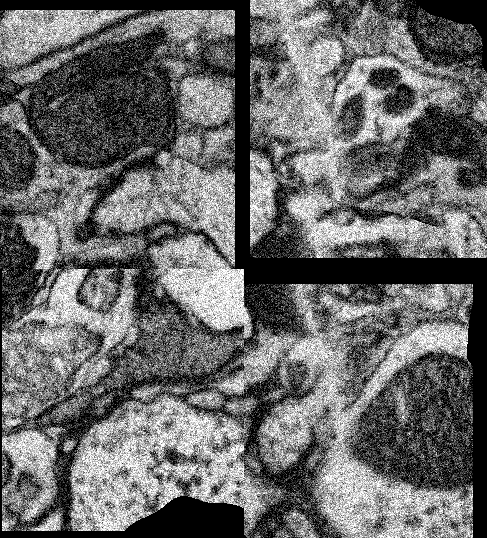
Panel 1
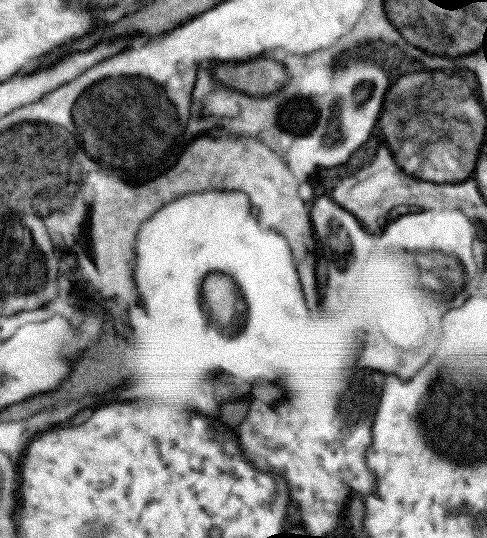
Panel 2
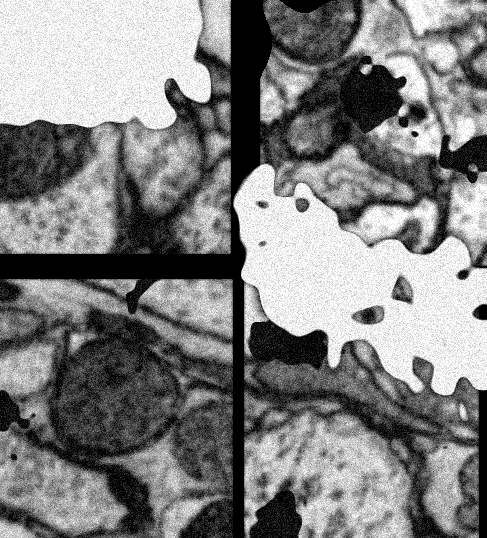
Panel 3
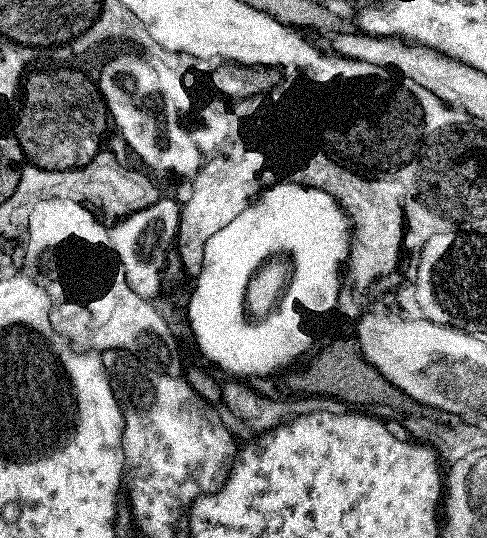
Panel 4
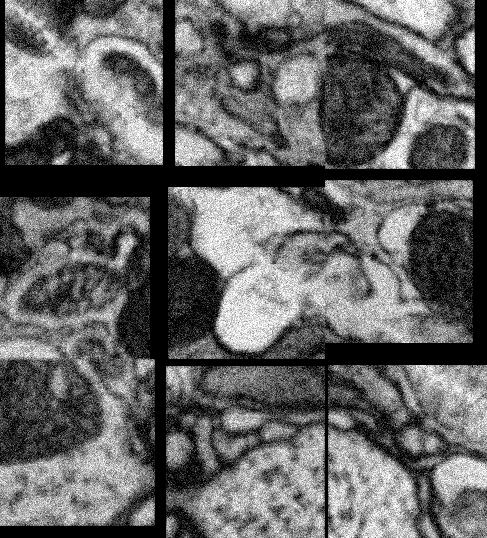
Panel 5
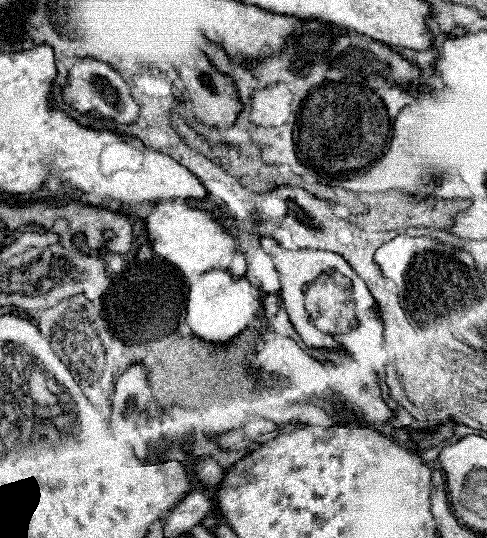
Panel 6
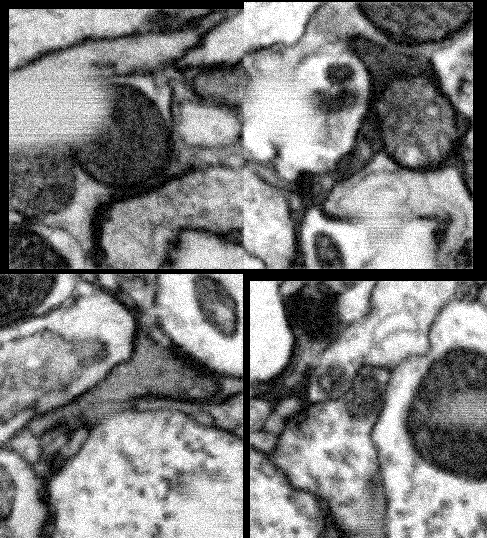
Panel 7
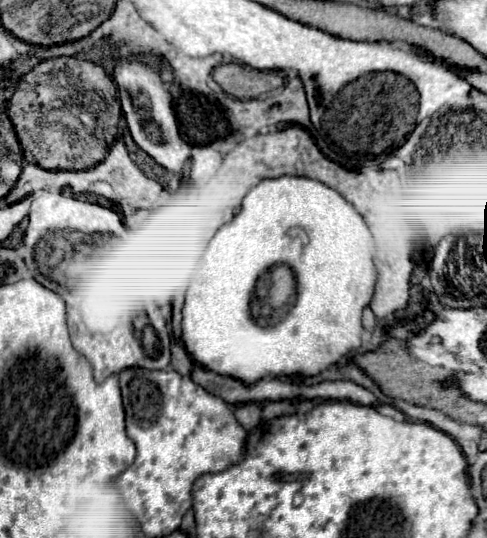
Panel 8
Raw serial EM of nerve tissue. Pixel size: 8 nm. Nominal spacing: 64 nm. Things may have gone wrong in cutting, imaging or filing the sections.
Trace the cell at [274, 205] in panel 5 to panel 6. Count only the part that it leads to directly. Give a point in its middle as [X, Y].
[188, 237]

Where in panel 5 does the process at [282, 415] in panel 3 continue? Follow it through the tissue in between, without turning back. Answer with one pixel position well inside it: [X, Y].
[273, 432]

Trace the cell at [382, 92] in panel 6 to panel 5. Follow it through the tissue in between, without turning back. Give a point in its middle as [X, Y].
[403, 83]

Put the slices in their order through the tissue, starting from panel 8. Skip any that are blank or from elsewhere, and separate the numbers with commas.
8, 2, 4, 7, 3, 1, 5, 6

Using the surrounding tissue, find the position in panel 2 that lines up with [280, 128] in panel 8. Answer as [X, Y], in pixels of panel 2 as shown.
[218, 127]

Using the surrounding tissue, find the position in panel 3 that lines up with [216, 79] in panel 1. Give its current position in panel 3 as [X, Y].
[25, 345]

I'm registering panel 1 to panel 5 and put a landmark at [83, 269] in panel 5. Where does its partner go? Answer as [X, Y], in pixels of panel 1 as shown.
[399, 242]

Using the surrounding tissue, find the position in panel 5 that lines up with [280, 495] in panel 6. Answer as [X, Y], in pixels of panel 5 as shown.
[267, 509]

